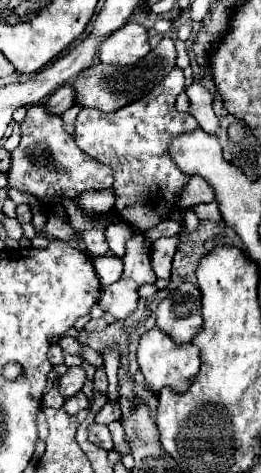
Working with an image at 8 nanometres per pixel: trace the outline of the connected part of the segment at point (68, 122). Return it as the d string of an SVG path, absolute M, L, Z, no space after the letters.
M73 105L70 109L65 111L63 115L61 116L63 120L63 126L66 129L66 131L70 134L74 133L75 130L75 122L78 113L81 111L82 107L80 105Z

